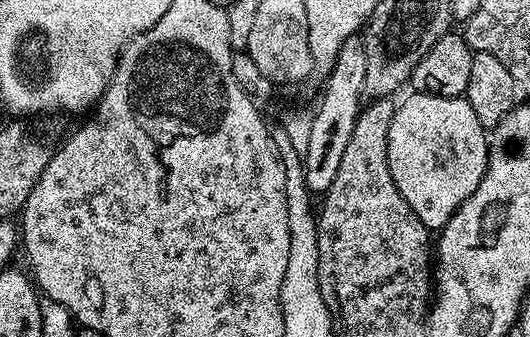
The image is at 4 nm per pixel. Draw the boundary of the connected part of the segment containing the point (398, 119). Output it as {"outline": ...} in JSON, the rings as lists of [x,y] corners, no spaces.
{"outline":[[[410,94],[410,99],[397,103],[397,112],[391,121],[391,129],[387,137],[387,161],[391,169],[391,177],[403,193],[403,201],[415,209],[415,217],[423,221],[423,225],[430,229],[440,229],[447,225],[447,221],[475,193],[483,173],[487,169],[489,160],[489,139],[487,128],[475,117],[475,109],[464,97],[452,99],[438,95]]]}

